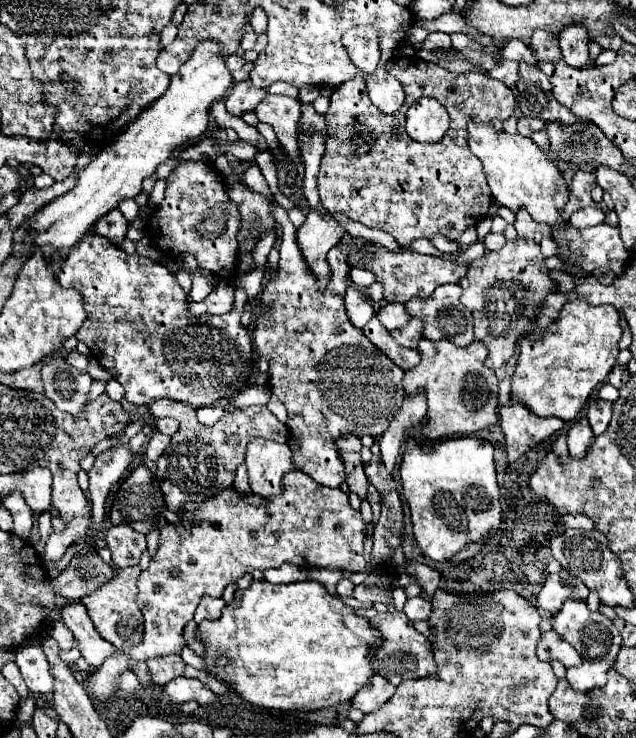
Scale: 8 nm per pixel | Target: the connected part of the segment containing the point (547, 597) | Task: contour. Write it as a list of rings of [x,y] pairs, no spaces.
[[[560,570],[546,578],[546,584],[536,598],[536,606],[550,614],[556,614],[568,598],[586,600],[588,594],[590,590],[584,586],[584,582],[580,582],[580,578],[572,576],[568,570]]]

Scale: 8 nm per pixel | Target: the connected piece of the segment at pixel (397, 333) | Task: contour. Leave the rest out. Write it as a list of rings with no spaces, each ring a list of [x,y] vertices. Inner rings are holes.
[[[412,318],[406,326],[402,328],[396,328],[392,330],[392,338],[400,344],[400,346],[406,346],[406,348],[416,348],[420,338],[422,338],[422,328],[424,324],[418,320],[418,318]]]

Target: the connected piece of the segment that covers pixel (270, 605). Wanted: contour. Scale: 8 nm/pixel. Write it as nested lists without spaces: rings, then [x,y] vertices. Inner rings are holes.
[[[254,580],[248,590],[236,590],[234,602],[224,608],[222,618],[198,624],[196,638],[204,644],[202,660],[212,676],[230,684],[240,698],[254,706],[286,712],[320,710],[350,702],[374,674],[370,668],[372,656],[368,656],[370,644],[380,644],[380,634],[364,618],[358,618],[338,596],[330,596],[322,584],[312,580],[294,584]],[[220,654],[228,658],[224,668],[218,664]]]

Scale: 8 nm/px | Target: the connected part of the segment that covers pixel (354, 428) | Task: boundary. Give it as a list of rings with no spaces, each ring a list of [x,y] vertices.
[[[252,163],[244,173],[245,184],[260,194],[270,198],[272,202],[272,216],[276,218],[278,226],[282,226],[282,244],[280,244],[280,264],[278,264],[278,274],[276,280],[268,282],[266,288],[262,290],[260,304],[268,308],[266,316],[260,316],[256,320],[256,330],[254,330],[254,346],[256,352],[264,358],[268,358],[268,374],[270,374],[270,390],[276,394],[282,404],[288,410],[288,430],[292,442],[300,444],[300,450],[294,452],[294,464],[298,470],[306,472],[314,482],[322,486],[340,486],[344,482],[344,464],[338,458],[338,450],[334,442],[342,432],[350,432],[354,436],[364,436],[370,434],[378,438],[388,424],[392,422],[394,414],[400,410],[404,402],[404,390],[402,390],[402,376],[404,370],[400,370],[394,362],[390,362],[366,336],[362,330],[354,328],[346,316],[344,310],[344,294],[348,288],[348,260],[342,254],[340,248],[332,248],[328,252],[328,262],[332,268],[332,278],[326,286],[324,292],[318,292],[316,278],[308,270],[304,258],[300,256],[300,248],[296,244],[296,228],[288,218],[288,212],[280,206],[273,198],[268,184],[261,173],[258,165]]]

